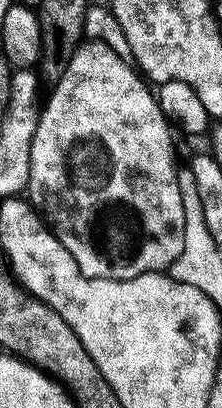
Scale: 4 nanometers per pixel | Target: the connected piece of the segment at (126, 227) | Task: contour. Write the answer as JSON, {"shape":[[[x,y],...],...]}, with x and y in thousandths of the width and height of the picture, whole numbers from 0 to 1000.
{"shape":[[[387,103],[356,113],[324,152],[306,152],[306,172],[288,172],[288,181],[239,208],[243,228],[216,240],[203,238],[162,328],[144,338],[135,444],[117,471],[131,498],[207,542],[248,583],[288,603],[288,613],[306,613],[306,623],[342,632],[342,652],[378,674],[396,681],[590,686],[671,667],[743,669],[784,650],[793,632],[811,632],[811,613],[829,613],[829,507],[815,495],[811,456],[797,453],[793,397],[766,385],[770,306],[721,270],[707,233],[685,223],[680,208],[495,118],[509,115],[468,103]]]}

